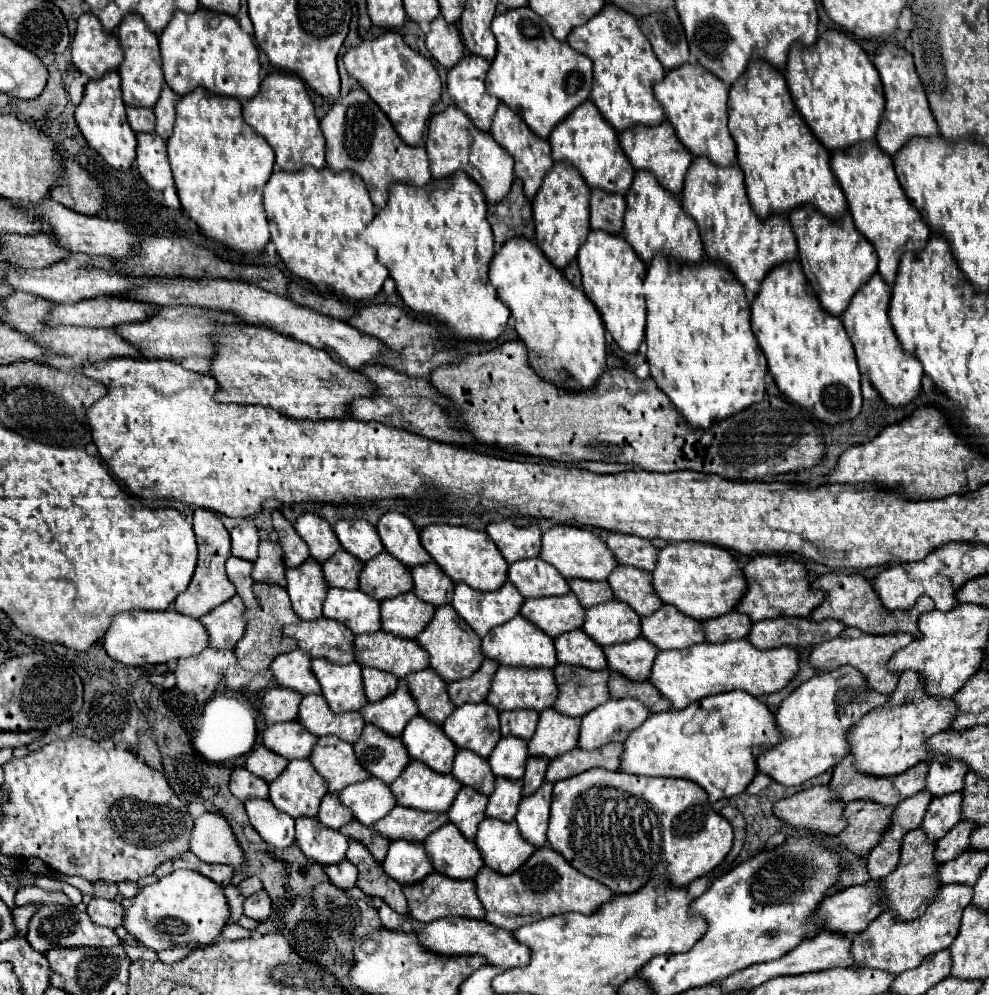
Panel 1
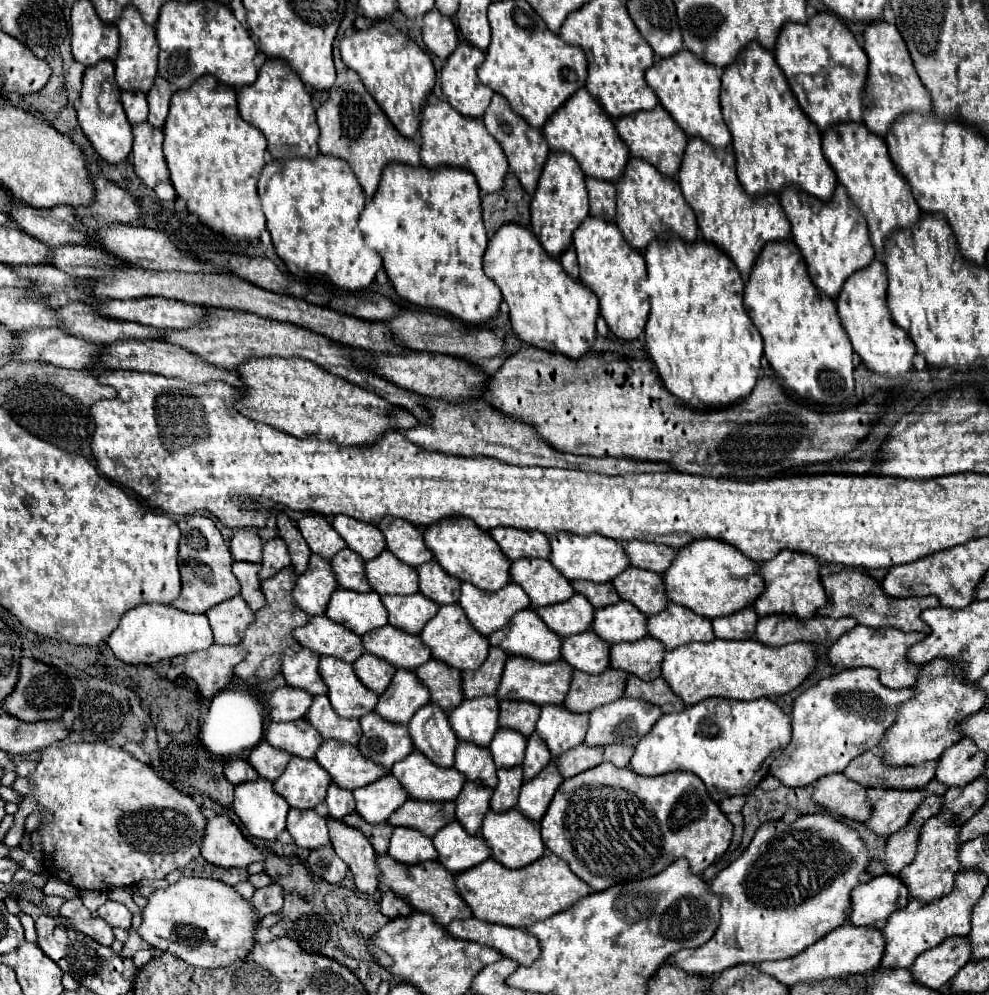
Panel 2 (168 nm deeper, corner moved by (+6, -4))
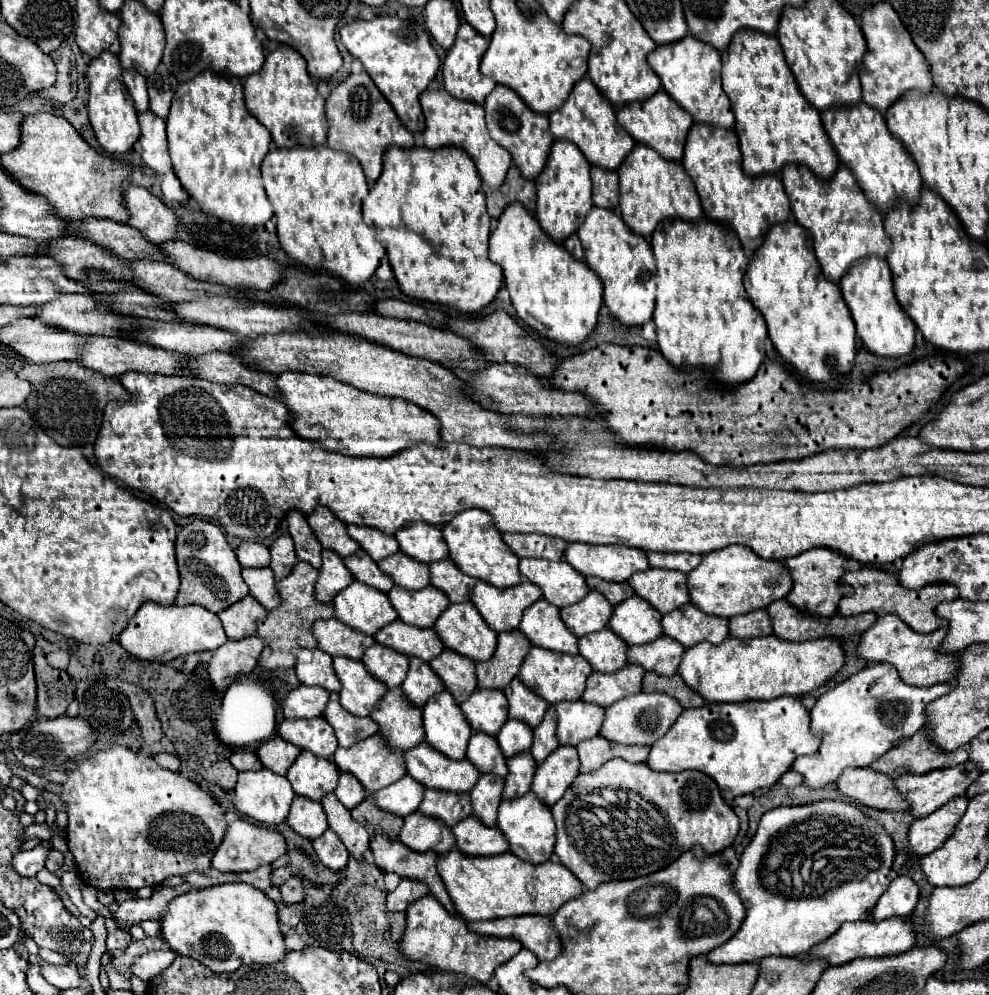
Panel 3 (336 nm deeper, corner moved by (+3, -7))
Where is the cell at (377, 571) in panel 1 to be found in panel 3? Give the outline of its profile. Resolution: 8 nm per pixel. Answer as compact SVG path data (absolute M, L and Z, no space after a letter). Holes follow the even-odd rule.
M402 551L378 561L378 567L384 575L392 577L392 581L406 589L406 591L420 591L426 585L430 585L428 577L428 565L422 565L410 557L406 557Z

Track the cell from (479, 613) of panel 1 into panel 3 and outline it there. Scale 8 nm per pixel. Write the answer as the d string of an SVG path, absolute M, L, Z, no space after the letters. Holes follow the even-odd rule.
M478 581L474 585L470 601L476 605L482 619L496 633L502 633L502 631L514 631L522 619L524 609L536 603L540 595L542 591L528 581L508 589L498 589L490 583Z

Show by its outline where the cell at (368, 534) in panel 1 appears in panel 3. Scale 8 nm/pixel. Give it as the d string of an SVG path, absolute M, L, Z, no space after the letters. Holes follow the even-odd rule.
M348 525L346 529L348 529L348 535L354 537L354 541L358 541L360 547L366 549L374 561L380 561L398 551L398 543L394 535L388 535L364 525Z

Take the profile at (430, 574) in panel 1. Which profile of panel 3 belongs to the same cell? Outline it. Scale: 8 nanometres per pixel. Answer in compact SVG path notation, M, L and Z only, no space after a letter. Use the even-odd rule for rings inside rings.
M450 559L430 563L428 569L430 569L430 585L444 591L450 603L464 603L470 599L476 579L458 571L458 567Z

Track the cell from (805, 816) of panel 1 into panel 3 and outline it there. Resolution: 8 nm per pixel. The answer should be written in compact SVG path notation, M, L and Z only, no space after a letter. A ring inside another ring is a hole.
M870 767L842 771L836 787L852 803L880 811L906 811L906 803L894 789L894 781L882 773L874 773Z

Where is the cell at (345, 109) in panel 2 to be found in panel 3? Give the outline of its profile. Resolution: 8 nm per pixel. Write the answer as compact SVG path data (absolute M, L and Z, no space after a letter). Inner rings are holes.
M366 71L358 75L348 75L346 81L342 81L326 99L326 119L328 119L328 141L326 145L336 151L346 151L354 155L362 171L368 179L368 185L372 187L376 179L382 173L382 157L384 151L392 145L398 145L402 149L414 147L412 133L400 123L390 103L384 99L384 95L378 91L374 81Z

